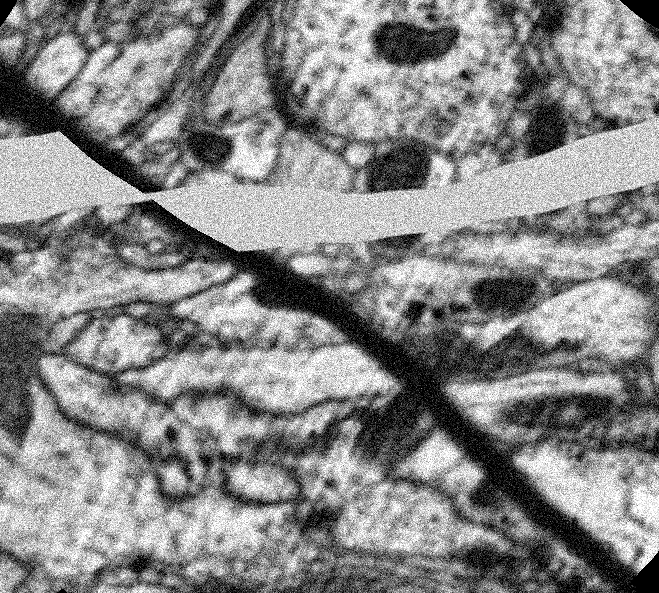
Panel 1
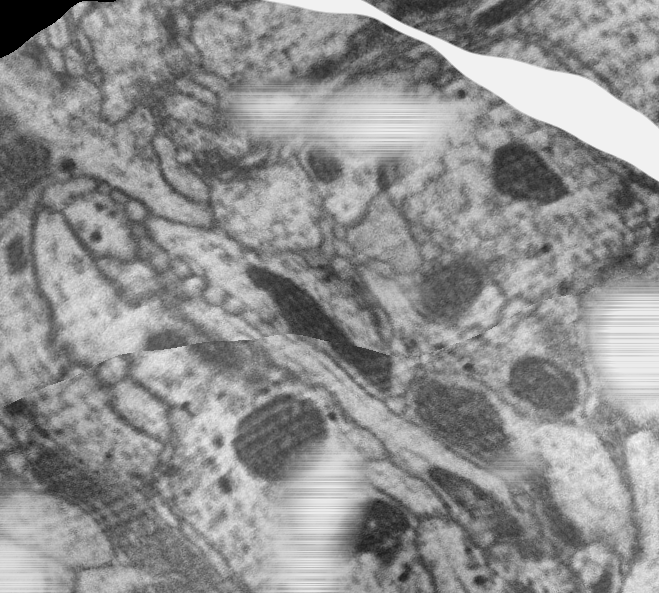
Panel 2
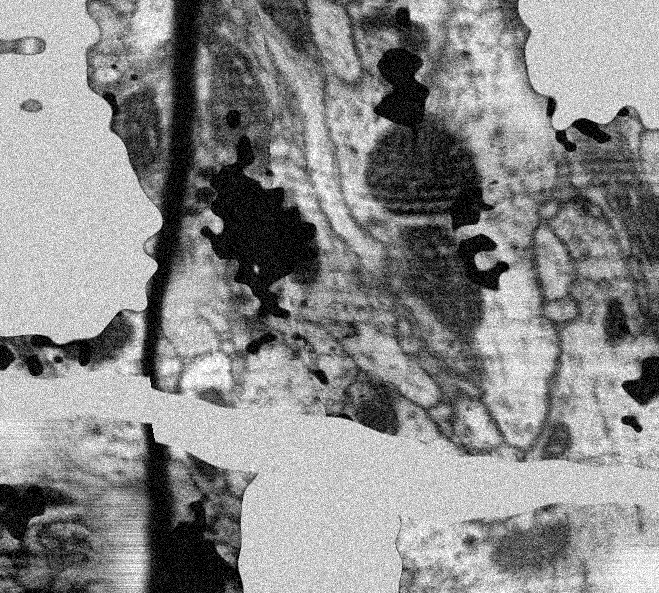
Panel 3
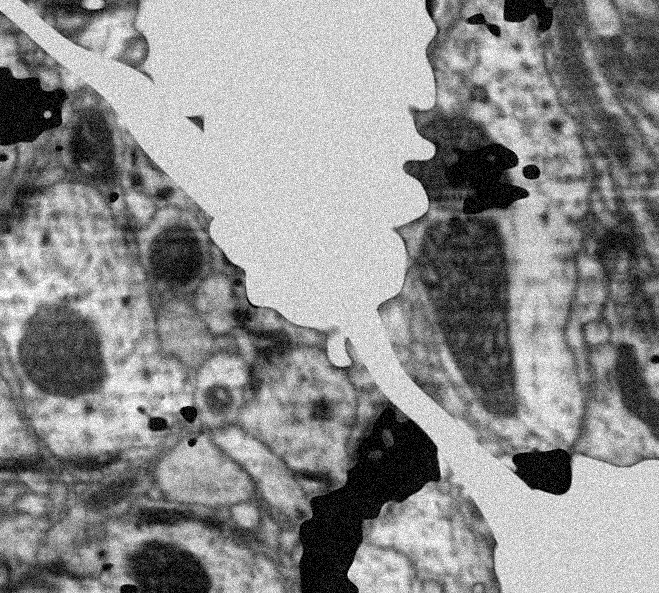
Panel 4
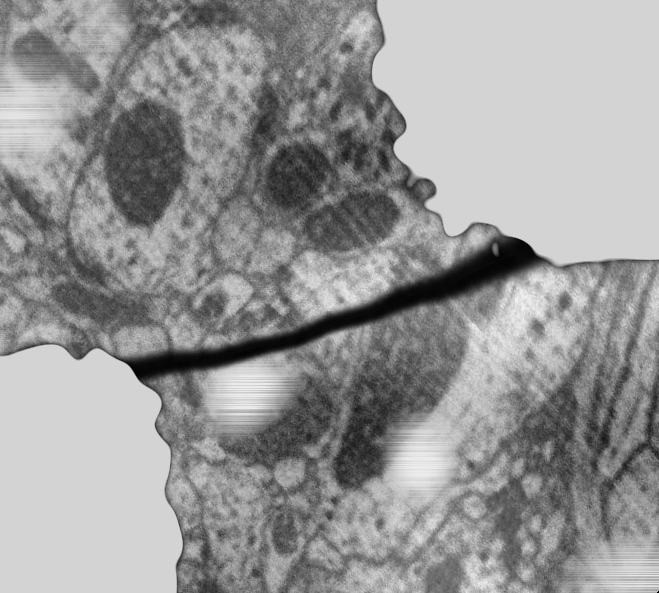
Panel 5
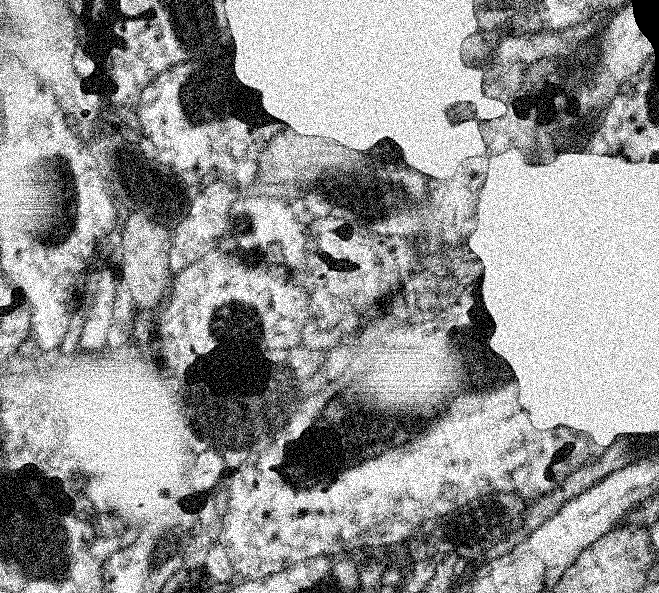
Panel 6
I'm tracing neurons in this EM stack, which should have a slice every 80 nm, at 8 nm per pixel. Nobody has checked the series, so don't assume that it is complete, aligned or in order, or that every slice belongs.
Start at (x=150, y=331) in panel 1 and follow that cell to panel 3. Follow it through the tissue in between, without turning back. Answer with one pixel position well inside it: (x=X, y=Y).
(x=474, y=425)

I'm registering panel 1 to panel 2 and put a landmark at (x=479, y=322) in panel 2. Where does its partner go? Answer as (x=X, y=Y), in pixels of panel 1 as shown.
(x=445, y=242)

